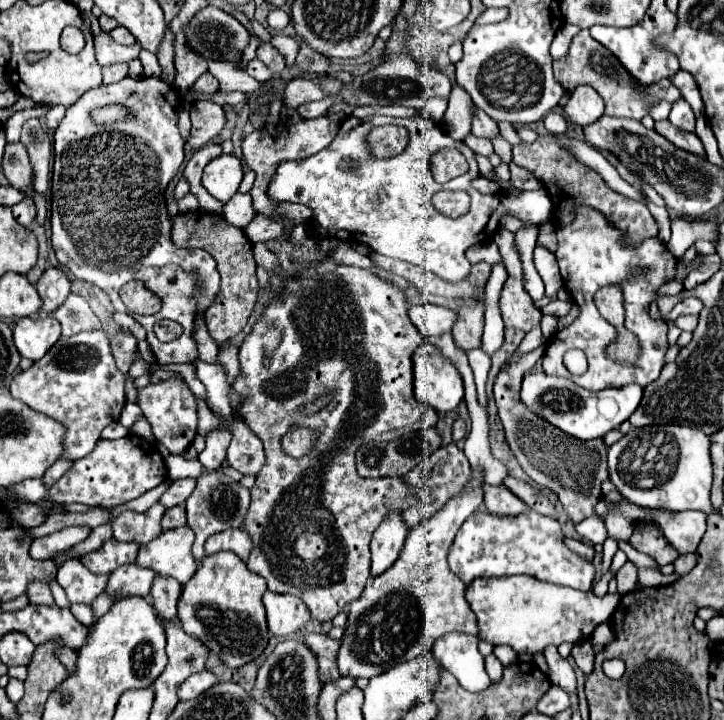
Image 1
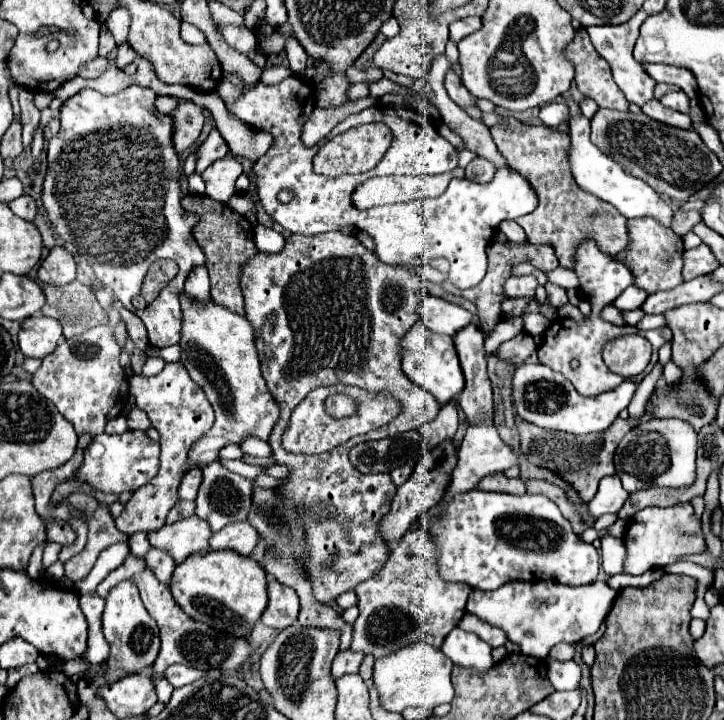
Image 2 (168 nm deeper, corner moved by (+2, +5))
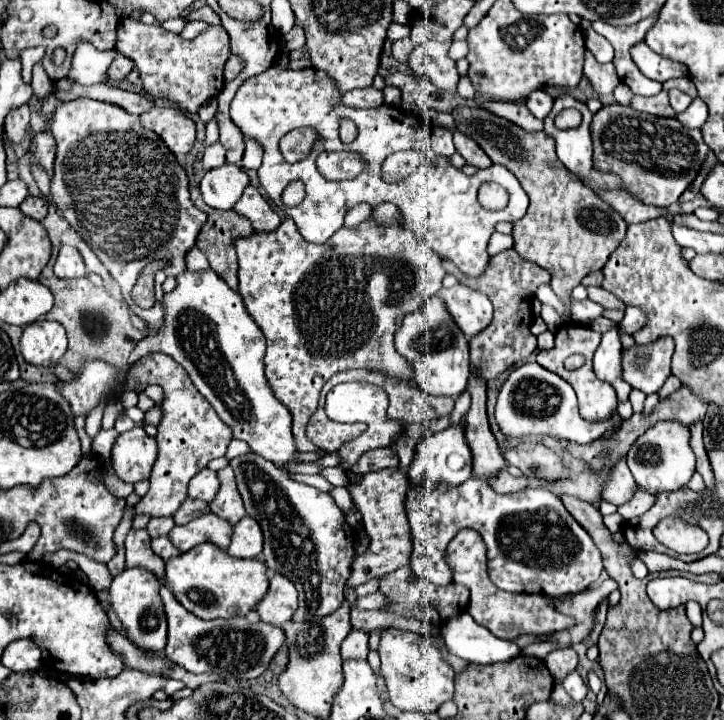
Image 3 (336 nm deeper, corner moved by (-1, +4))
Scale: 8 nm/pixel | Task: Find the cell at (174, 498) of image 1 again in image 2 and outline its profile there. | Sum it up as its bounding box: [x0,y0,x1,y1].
[178,468,200,500]

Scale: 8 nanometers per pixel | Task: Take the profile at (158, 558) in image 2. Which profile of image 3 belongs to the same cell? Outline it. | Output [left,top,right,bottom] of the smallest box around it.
[151,535,179,559]

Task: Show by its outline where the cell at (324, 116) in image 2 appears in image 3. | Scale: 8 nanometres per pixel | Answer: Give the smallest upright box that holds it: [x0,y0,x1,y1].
[343,87,383,107]

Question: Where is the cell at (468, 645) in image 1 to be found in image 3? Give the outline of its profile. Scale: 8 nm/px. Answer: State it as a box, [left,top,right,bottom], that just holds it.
[441,611,521,665]

